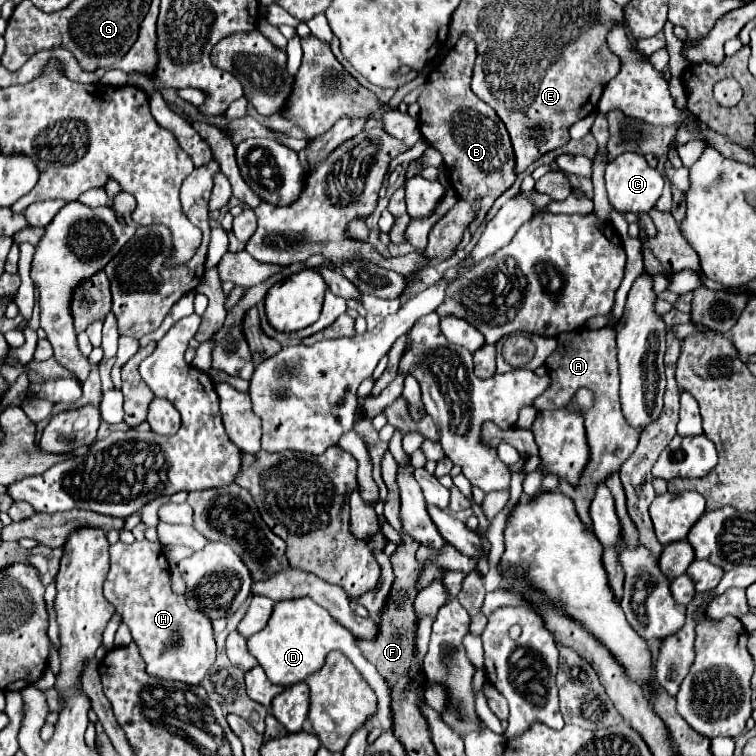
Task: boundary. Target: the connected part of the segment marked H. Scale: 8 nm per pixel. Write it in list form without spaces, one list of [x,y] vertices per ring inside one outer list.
[[[133,542],[111,544],[111,570],[105,580],[103,594],[127,622],[135,644],[139,646],[145,670],[151,676],[185,682],[197,686],[209,666],[215,662],[215,632],[211,618],[191,610],[183,594],[171,590],[169,562],[163,556],[161,542]]]

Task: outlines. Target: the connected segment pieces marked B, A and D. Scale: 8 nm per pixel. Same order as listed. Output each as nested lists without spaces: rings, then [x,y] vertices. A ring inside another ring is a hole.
[[[461,36],[457,46],[433,68],[425,82],[423,92],[417,98],[421,106],[419,130],[423,138],[427,140],[427,144],[435,146],[441,152],[445,166],[455,168],[449,170],[449,184],[459,194],[459,198],[481,202],[477,218],[469,226],[471,232],[479,228],[493,202],[517,178],[515,152],[505,124],[491,106],[475,98],[469,86],[475,58],[477,58],[475,42],[471,42],[467,36]]]
[[[583,328],[583,330],[559,334],[557,350],[545,360],[545,366],[547,366],[547,374],[551,376],[551,385],[534,401],[533,406],[537,411],[559,410],[559,408],[567,406],[579,388],[589,388],[595,394],[593,408],[583,412],[587,440],[589,440],[589,448],[591,448],[591,460],[589,460],[577,488],[569,486],[567,482],[559,482],[559,492],[573,500],[577,516],[587,526],[587,530],[591,530],[589,506],[591,506],[591,498],[595,496],[597,486],[601,482],[605,482],[607,476],[619,472],[621,464],[633,454],[633,450],[639,442],[639,434],[641,434],[641,430],[627,426],[627,420],[623,418],[623,412],[621,412],[615,328],[601,328],[601,330]]]
[[[311,598],[277,602],[267,626],[261,632],[253,634],[247,640],[247,646],[249,646],[249,652],[261,664],[261,668],[265,670],[267,678],[281,686],[303,682],[309,674],[315,674],[325,664],[325,658],[331,650],[343,652],[355,664],[355,668],[363,674],[363,678],[371,684],[373,692],[379,696],[377,720],[385,732],[391,732],[391,718],[389,718],[391,708],[389,708],[389,694],[387,694],[389,688],[385,680],[379,676],[375,666],[371,666],[371,662],[363,658],[363,652],[357,648],[353,634],[347,628],[343,628],[325,608],[315,604]]]

